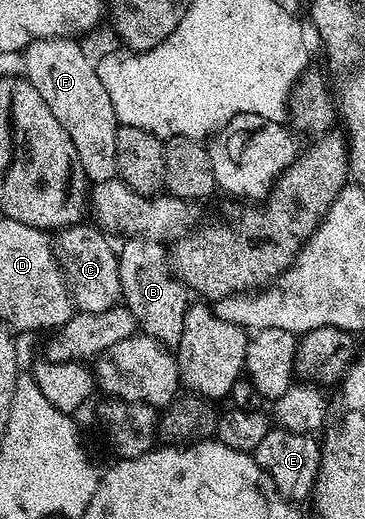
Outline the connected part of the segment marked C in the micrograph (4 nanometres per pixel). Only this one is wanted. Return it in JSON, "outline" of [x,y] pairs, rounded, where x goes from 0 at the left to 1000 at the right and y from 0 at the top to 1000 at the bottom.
{"outline":[[[205,434],[156,447],[153,497],[205,593],[241,603],[285,603],[326,590],[334,572],[323,495],[315,478],[301,478],[304,462],[266,435],[236,435]]]}

